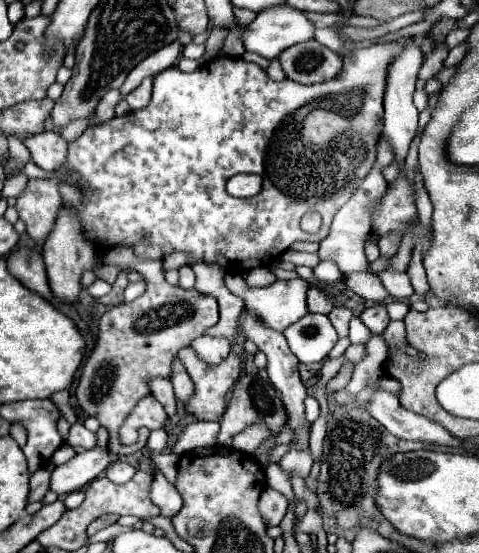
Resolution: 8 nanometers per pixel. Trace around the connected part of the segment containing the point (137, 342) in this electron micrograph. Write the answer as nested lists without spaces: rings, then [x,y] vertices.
[[[110,248],[104,252],[102,262],[104,264],[118,264],[118,266],[128,266],[130,268],[130,258],[136,258],[136,270],[146,278],[148,288],[146,292],[136,298],[134,302],[126,302],[120,306],[110,308],[110,312],[106,312],[100,318],[100,332],[98,332],[98,344],[94,348],[94,352],[90,354],[90,358],[86,360],[84,368],[82,368],[82,378],[80,384],[76,388],[76,398],[82,406],[82,410],[88,416],[96,416],[100,420],[102,426],[106,426],[110,430],[110,442],[108,448],[114,454],[120,456],[128,456],[136,453],[146,446],[150,436],[150,430],[140,429],[139,437],[136,443],[130,446],[122,446],[120,442],[120,426],[124,424],[126,416],[134,410],[136,402],[146,396],[150,390],[146,386],[146,382],[154,376],[164,376],[170,378],[170,364],[174,354],[184,348],[190,346],[190,342],[198,336],[202,336],[208,328],[212,328],[214,324],[218,324],[218,304],[212,296],[202,296],[196,290],[182,290],[178,286],[172,286],[166,282],[164,278],[164,270],[162,270],[162,260],[146,260],[146,258],[138,258],[134,254],[132,248]]]

